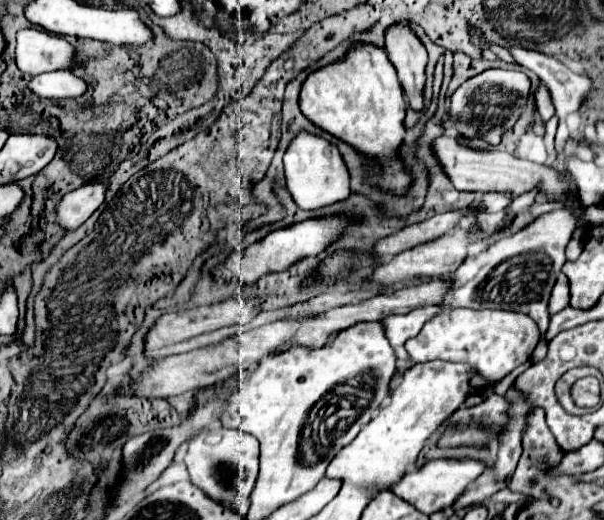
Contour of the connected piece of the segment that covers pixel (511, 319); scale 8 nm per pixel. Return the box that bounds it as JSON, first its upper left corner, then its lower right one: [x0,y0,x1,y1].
[404,308,540,382]

